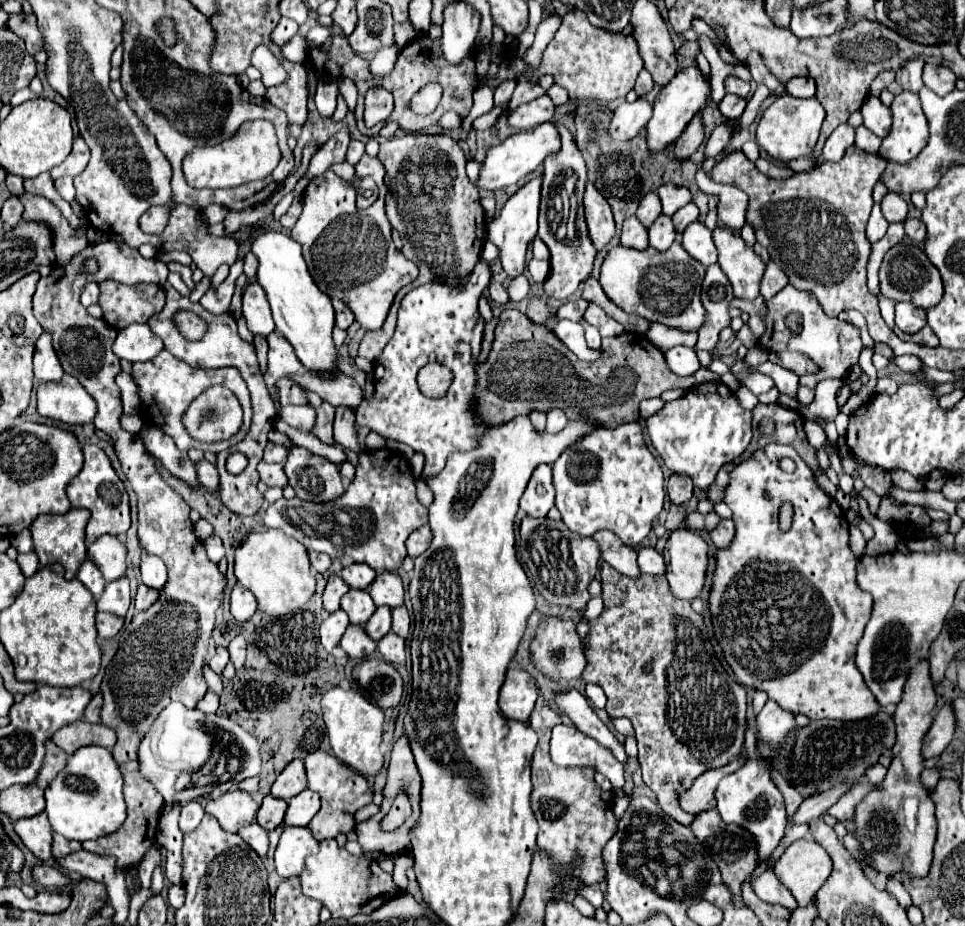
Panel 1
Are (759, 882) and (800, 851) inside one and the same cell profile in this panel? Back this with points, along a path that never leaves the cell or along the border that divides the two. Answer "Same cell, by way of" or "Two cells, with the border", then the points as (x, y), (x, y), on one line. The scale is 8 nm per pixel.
Two cells, with the border (773, 871), (776, 874), (776, 877), (780, 880), (780, 883), (783, 883), (790, 890), (790, 893), (792, 893), (792, 895), (796, 898), (799, 908)

